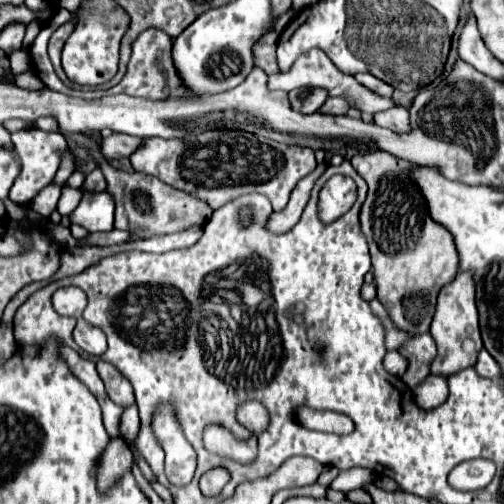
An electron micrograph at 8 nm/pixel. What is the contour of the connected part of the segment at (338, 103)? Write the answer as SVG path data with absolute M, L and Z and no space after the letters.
M327 98L327 102L321 106L319 112L325 112L325 114L347 114L349 112L349 102L345 98Z

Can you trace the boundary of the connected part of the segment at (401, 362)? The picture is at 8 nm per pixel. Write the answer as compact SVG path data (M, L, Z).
M393 350L393 352L387 352L385 354L383 366L385 366L385 370L389 374L400 376L400 373L404 373L405 368L409 366L409 360L403 354L399 354L397 350Z

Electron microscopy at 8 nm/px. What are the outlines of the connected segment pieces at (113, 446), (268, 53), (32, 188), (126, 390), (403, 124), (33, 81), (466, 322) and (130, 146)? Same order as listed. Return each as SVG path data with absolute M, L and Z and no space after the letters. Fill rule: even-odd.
M111 440L109 442L109 448L103 452L101 456L101 462L99 462L99 486L101 490L109 488L113 482L117 482L117 478L123 476L125 470L131 470L131 464L133 464L133 454L127 446L125 440Z
M275 34L265 36L263 42L259 42L259 46L255 46L255 64L259 68L263 68L267 74L279 72L277 58L275 58L275 50L273 50L273 36Z
M25 128L19 130L15 134L11 134L15 152L19 156L21 162L21 174L15 180L15 186L9 192L9 198L13 202L31 202L35 198L35 194L39 194L47 184L53 182L57 166L59 166L59 152L63 148L69 148L65 138L61 134L51 134L51 132L43 132L39 128Z
M99 360L96 363L97 372L105 384L105 390L109 394L109 398L113 402L117 402L119 406L129 406L135 402L135 396L133 396L133 388L131 384L123 378L123 374L109 362L103 362Z
M391 108L391 110L379 112L379 114L375 114L375 124L381 128L389 128L395 134L405 134L411 130L409 110L407 108Z
M31 70L21 72L21 74L13 74L13 82L15 82L17 86L21 86L21 88L31 88L31 90L37 90L37 88L43 86L43 82L41 82L39 78L35 78Z
M461 272L453 282L441 288L439 298L437 298L437 310L431 322L431 336L437 342L439 354L433 360L433 372L437 374L455 374L463 368L475 366L477 354L483 348L481 334L479 334L479 322L477 322L477 306L475 306L475 282L473 282L473 272ZM471 340L475 344L473 352L465 350L465 342Z
M111 134L109 138L101 140L101 152L107 160L117 160L129 156L135 148L141 146L141 138L127 136L127 134Z

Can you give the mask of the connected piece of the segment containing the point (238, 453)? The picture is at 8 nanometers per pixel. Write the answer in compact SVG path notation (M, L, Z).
M209 424L205 428L203 446L205 450L239 464L249 464L257 456L257 440L253 436L241 440L231 430L225 430L225 426L221 424Z

